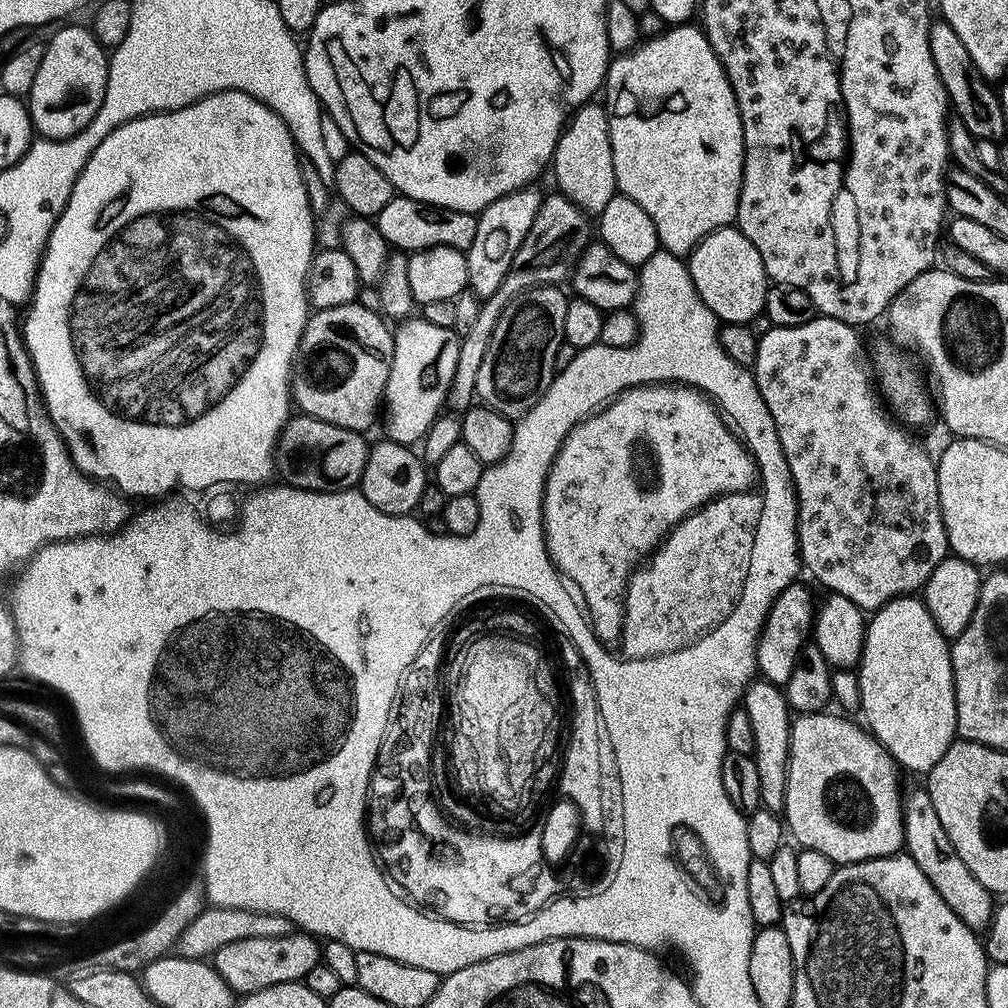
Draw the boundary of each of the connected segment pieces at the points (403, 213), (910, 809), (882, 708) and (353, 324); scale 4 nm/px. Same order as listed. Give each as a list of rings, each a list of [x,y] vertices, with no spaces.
[[[393,195],[386,206],[374,217],[374,223],[382,238],[393,249],[405,254],[421,252],[434,246],[450,246],[459,252],[467,253],[474,242],[474,234],[478,234],[476,216],[471,212],[440,208],[436,204],[423,204],[409,196]]]
[[[927,787],[912,788],[909,792],[907,789],[903,793],[902,803],[904,806],[903,847],[906,849],[907,855],[911,856],[914,862],[918,862],[918,870],[922,870],[922,874],[926,874],[926,878],[930,878],[930,886],[934,886],[934,890],[938,890],[938,894],[942,894],[942,902],[946,902],[946,906],[950,906],[950,910],[954,910],[954,914],[958,914],[958,918],[962,918],[962,922],[966,922],[966,926],[970,926],[973,932],[983,933],[987,929],[988,923],[992,921],[993,893],[988,892],[986,886],[982,886],[982,882],[978,882],[978,878],[974,878],[974,874],[970,874],[966,862],[962,862],[962,858],[958,858],[958,854],[954,850],[954,842],[950,842],[950,838],[946,838],[946,830],[942,830],[942,822],[938,822],[938,810],[934,810],[934,802],[930,802]]]
[[[912,594],[902,595],[874,612],[866,624],[858,675],[862,690],[860,712],[868,719],[867,731],[880,741],[901,769],[909,768],[921,774],[931,772],[956,736],[956,687],[949,641],[938,630],[934,618],[930,618],[923,599]]]
[[[359,302],[313,311],[308,317],[308,325],[304,327],[300,347],[296,349],[292,369],[292,398],[295,407],[303,415],[313,416],[322,422],[367,433],[368,427],[375,420],[377,423],[384,399],[384,387],[390,378],[394,332],[387,326],[389,327],[381,313],[366,310],[366,306]]]

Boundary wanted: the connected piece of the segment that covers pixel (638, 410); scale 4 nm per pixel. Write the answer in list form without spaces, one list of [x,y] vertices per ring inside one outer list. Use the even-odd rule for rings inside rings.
[[[641,386],[629,388],[628,391],[620,393],[615,400],[607,406],[599,409],[586,420],[580,421],[568,437],[564,439],[556,460],[548,472],[548,480],[544,483],[544,542],[546,551],[551,556],[558,571],[573,579],[578,584],[585,599],[588,620],[590,624],[600,631],[604,640],[612,640],[616,636],[616,627],[624,624],[624,591],[628,588],[628,577],[636,571],[638,563],[650,556],[657,545],[671,531],[671,528],[686,517],[696,512],[703,504],[708,504],[717,496],[724,496],[728,492],[747,492],[753,487],[757,479],[756,464],[748,449],[738,439],[737,433],[731,427],[724,426],[721,432],[716,432],[722,424],[722,416],[715,404],[702,392],[687,386]]]

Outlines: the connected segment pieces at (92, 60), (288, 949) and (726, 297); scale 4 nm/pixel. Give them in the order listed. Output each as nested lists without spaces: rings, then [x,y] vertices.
[[[73,22],[47,41],[41,66],[26,95],[32,127],[43,139],[68,140],[95,118],[107,92],[109,57],[91,27],[79,28]]]
[[[293,930],[282,938],[242,938],[238,942],[230,942],[230,946],[222,946],[222,950],[218,950],[214,957],[218,974],[226,978],[236,994],[257,992],[266,986],[303,981],[304,976],[321,963],[322,948],[317,937],[300,930]]]
[[[729,226],[719,228],[716,232],[705,238],[705,240],[695,248],[687,257],[688,273],[698,290],[700,300],[706,302],[709,310],[716,315],[717,321],[727,322],[729,324],[748,324],[757,315],[758,317],[764,311],[766,294],[770,287],[770,281],[766,270],[762,266],[762,254],[754,250],[750,238],[746,238],[740,233],[739,228]]]

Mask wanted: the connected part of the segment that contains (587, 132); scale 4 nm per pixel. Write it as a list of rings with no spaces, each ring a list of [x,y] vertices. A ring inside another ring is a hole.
[[[589,102],[583,104],[581,108],[572,113],[565,129],[560,134],[560,140],[556,144],[556,152],[552,155],[550,172],[556,175],[556,184],[559,195],[570,198],[583,212],[587,212],[589,217],[596,218],[602,210],[606,210],[606,205],[610,203],[610,198],[618,195],[616,187],[616,175],[614,174],[614,154],[610,146],[610,122],[608,121],[608,109],[603,103]]]

